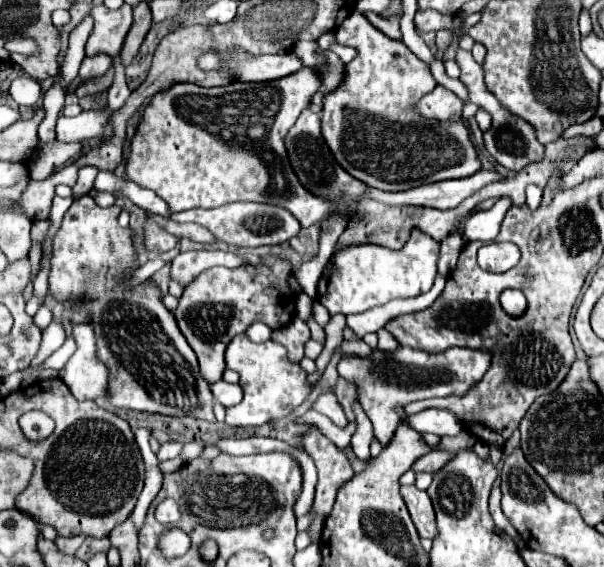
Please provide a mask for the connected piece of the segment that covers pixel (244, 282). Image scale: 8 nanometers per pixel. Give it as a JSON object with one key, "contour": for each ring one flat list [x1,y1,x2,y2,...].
{"contour":[[267,258,263,266,241,266,235,270,221,266,209,268,193,278,189,286,185,286,173,316,181,334,197,354,201,374,207,382,221,380,225,370,225,346,229,346,233,336,245,332,255,320,267,324,273,330,293,320,295,292,287,286,289,274,291,268,287,262]]}

